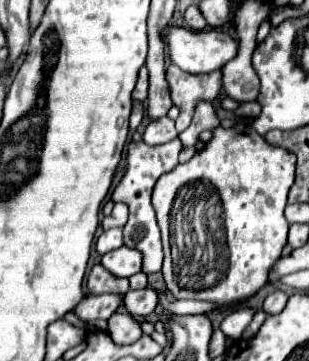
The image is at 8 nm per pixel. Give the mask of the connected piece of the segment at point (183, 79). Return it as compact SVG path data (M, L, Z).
M169 64L167 68L167 82L171 88L173 104L179 106L181 114L177 118L177 132L181 134L195 112L197 100L213 102L221 90L221 70L209 74L187 74L181 68Z

